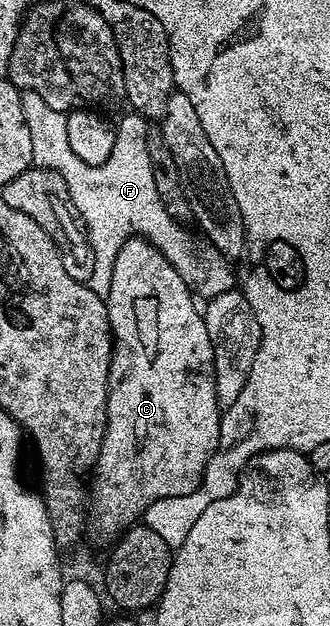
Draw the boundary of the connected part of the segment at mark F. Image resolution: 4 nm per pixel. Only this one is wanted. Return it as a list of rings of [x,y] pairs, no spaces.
[[[29,89],[22,94],[23,117],[27,121],[27,129],[31,129],[31,153],[36,166],[50,167],[52,171],[57,171],[67,181],[67,189],[71,193],[73,202],[72,210],[79,216],[83,230],[91,249],[95,253],[95,273],[91,273],[88,286],[96,295],[102,297],[108,296],[111,277],[113,276],[113,266],[115,257],[119,249],[132,235],[147,239],[151,245],[155,245],[171,261],[173,268],[183,277],[183,281],[189,286],[190,291],[198,296],[202,295],[202,300],[208,301],[214,299],[219,293],[227,293],[234,290],[233,271],[230,260],[220,255],[213,246],[207,241],[193,244],[193,239],[180,227],[178,220],[167,213],[165,202],[161,199],[159,189],[155,189],[155,173],[149,160],[149,144],[147,142],[147,123],[142,116],[136,113],[125,115],[121,119],[121,124],[116,124],[117,140],[111,149],[111,157],[103,165],[87,165],[75,157],[71,145],[67,141],[67,121],[66,112],[56,111],[47,100],[46,96],[40,90]]]

